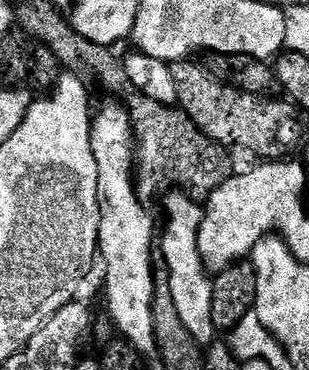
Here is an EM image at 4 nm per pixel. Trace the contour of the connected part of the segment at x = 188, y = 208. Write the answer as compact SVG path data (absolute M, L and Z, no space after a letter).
M175 188L167 198L167 227L163 230L162 265L169 272L169 288L173 292L173 304L177 304L177 313L189 335L203 348L207 348L217 337L217 331L211 319L211 284L209 273L199 251L199 229L203 219L203 206L184 191Z

